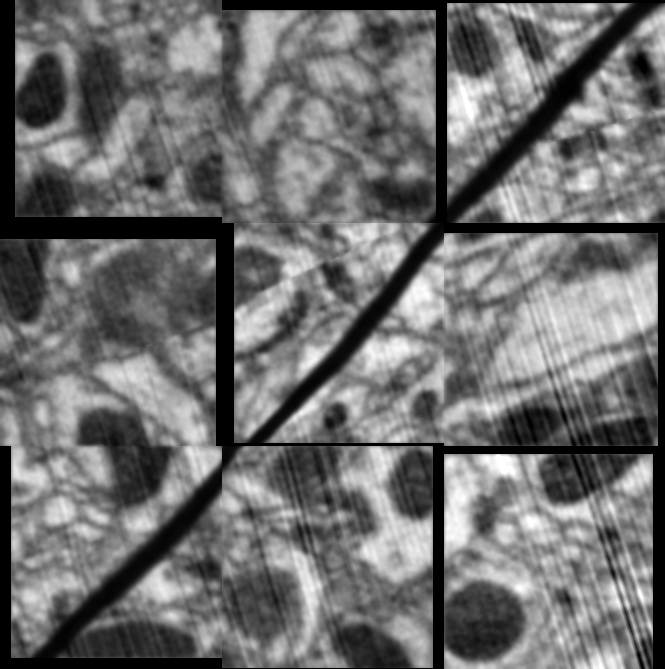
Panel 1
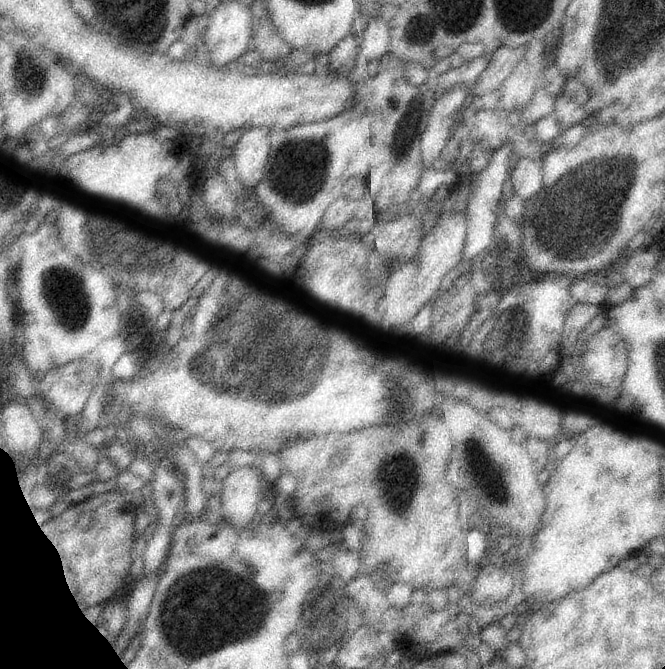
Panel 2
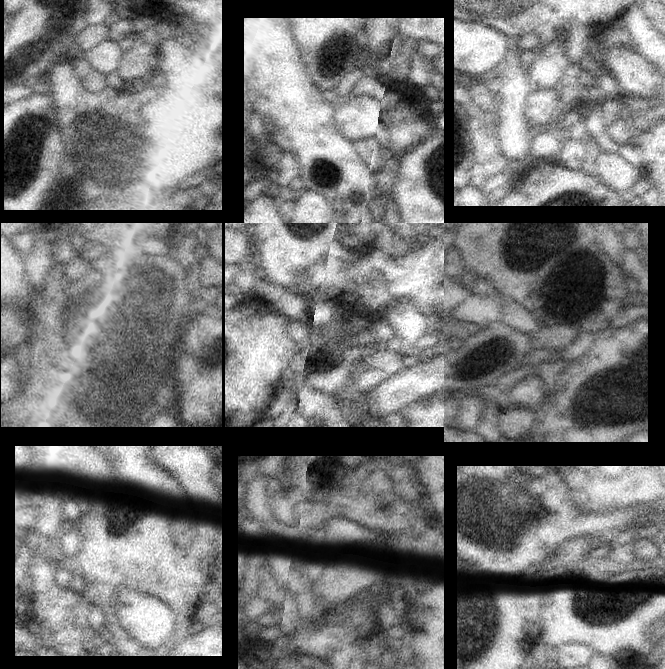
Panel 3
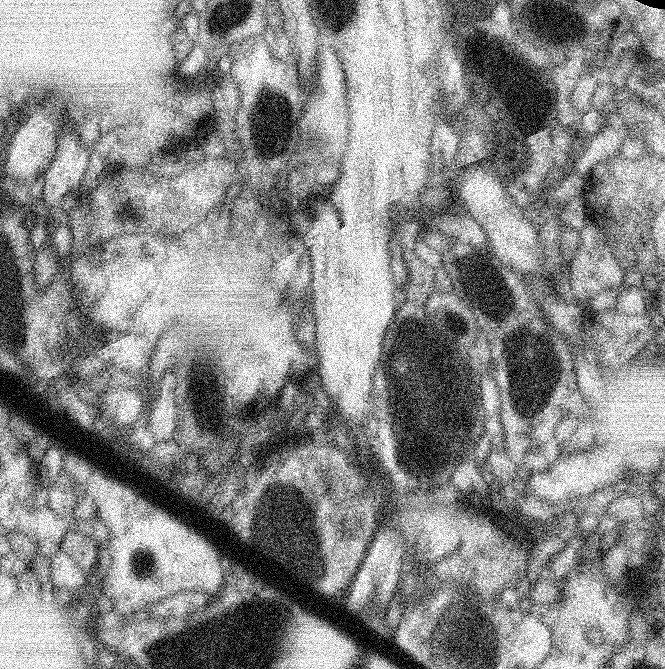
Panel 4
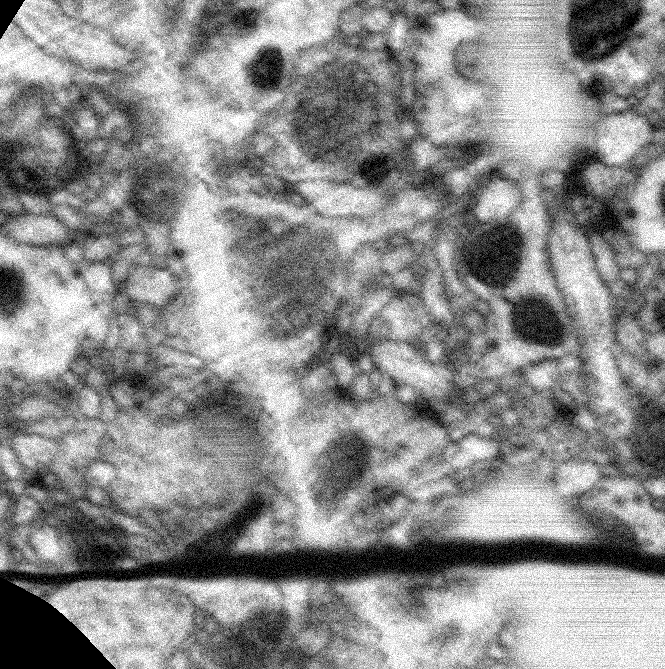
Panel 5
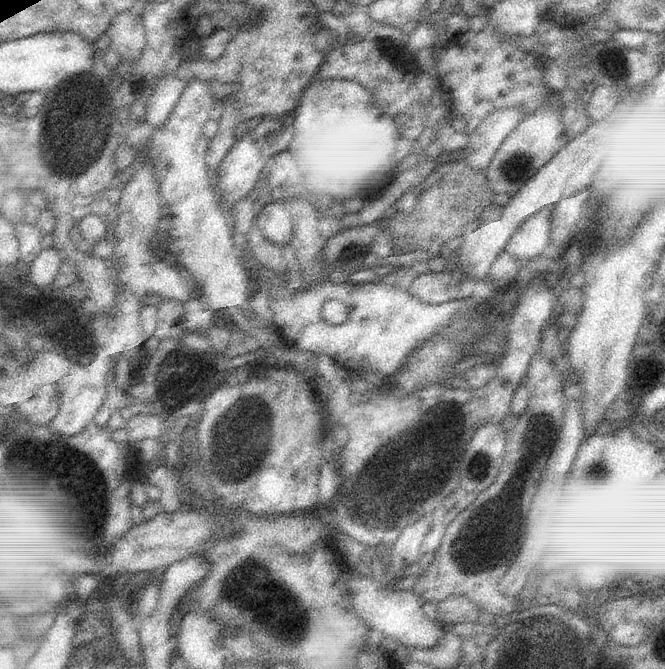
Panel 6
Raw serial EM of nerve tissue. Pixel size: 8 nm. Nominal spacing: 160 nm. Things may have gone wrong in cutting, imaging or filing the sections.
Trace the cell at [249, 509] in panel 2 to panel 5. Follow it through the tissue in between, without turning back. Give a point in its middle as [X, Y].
[143, 284]

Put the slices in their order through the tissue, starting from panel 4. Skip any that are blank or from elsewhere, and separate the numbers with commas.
4, 6, 1, 3, 2, 5

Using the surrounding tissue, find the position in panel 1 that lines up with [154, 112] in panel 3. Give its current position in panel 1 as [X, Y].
[179, 46]

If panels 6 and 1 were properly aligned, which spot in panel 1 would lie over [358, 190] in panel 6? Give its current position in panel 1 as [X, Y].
[405, 138]

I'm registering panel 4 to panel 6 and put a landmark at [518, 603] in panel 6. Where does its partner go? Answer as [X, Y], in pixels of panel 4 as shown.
[601, 377]

